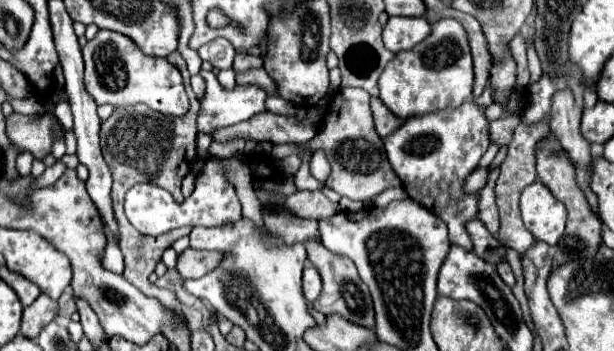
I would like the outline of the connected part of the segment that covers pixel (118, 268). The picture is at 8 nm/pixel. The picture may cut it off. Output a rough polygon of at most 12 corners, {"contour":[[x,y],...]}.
{"contour":[[112,233],[104,253],[104,267],[112,273],[124,273],[124,261]]}

